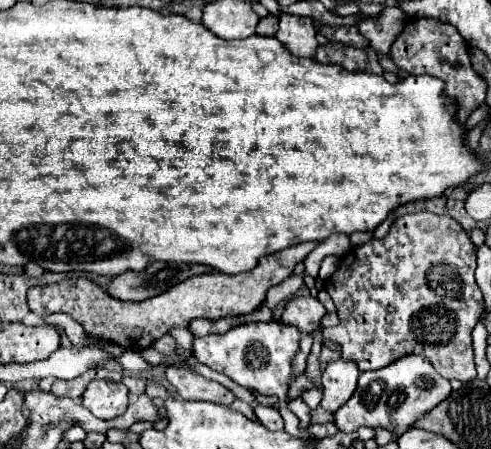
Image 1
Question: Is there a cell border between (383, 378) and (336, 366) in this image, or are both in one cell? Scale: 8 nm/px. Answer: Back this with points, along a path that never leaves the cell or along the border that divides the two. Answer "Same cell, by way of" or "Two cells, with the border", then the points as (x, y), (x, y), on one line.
Two cells, with the border (333, 414), (350, 400), (350, 397), (352, 397), (356, 390), (361, 372)

